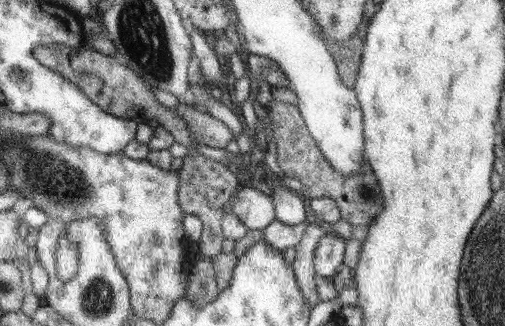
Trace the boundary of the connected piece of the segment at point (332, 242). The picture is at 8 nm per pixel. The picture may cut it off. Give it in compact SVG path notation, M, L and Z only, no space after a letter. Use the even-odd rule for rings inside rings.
M329 230L318 241L315 248L313 265L319 278L332 278L343 265L345 239Z

